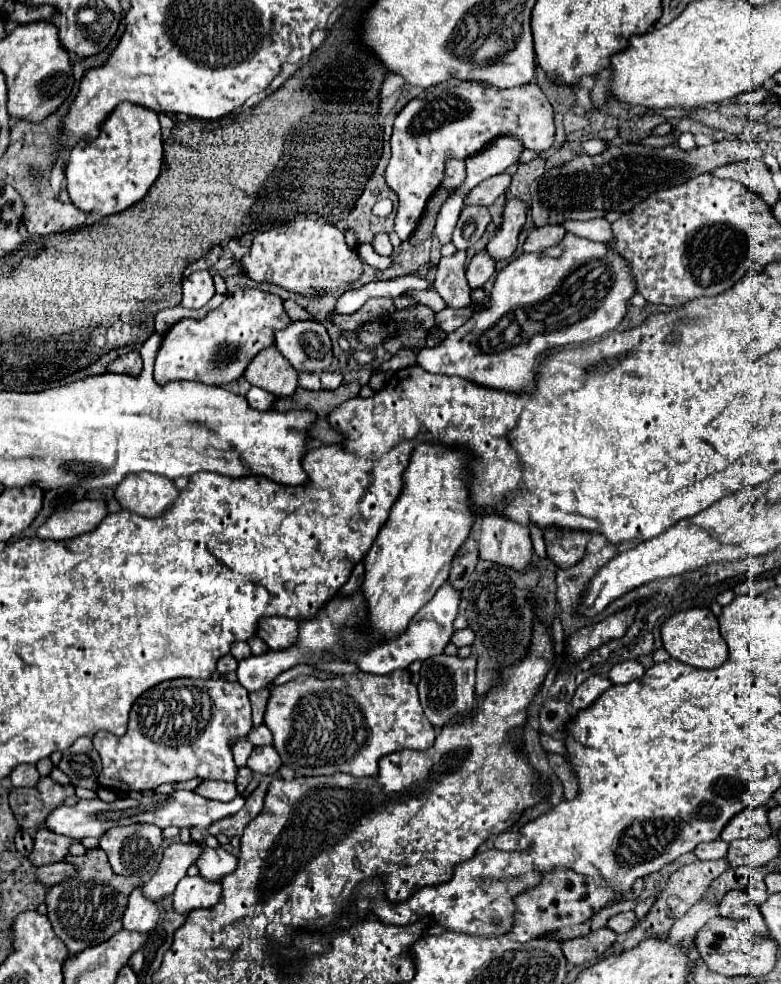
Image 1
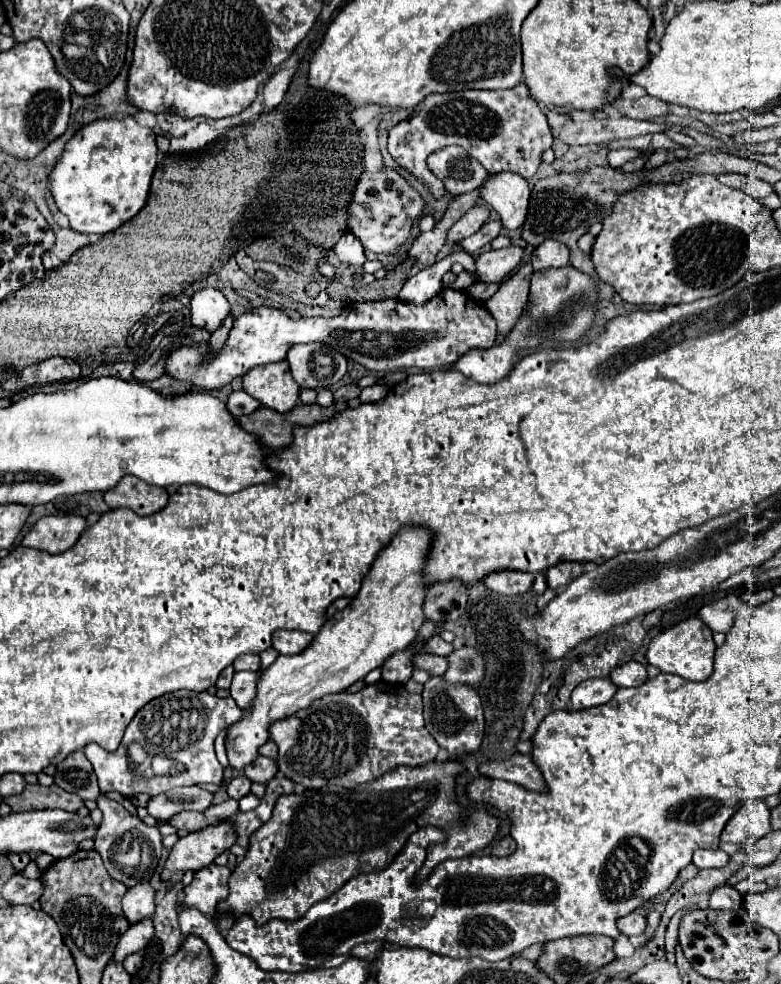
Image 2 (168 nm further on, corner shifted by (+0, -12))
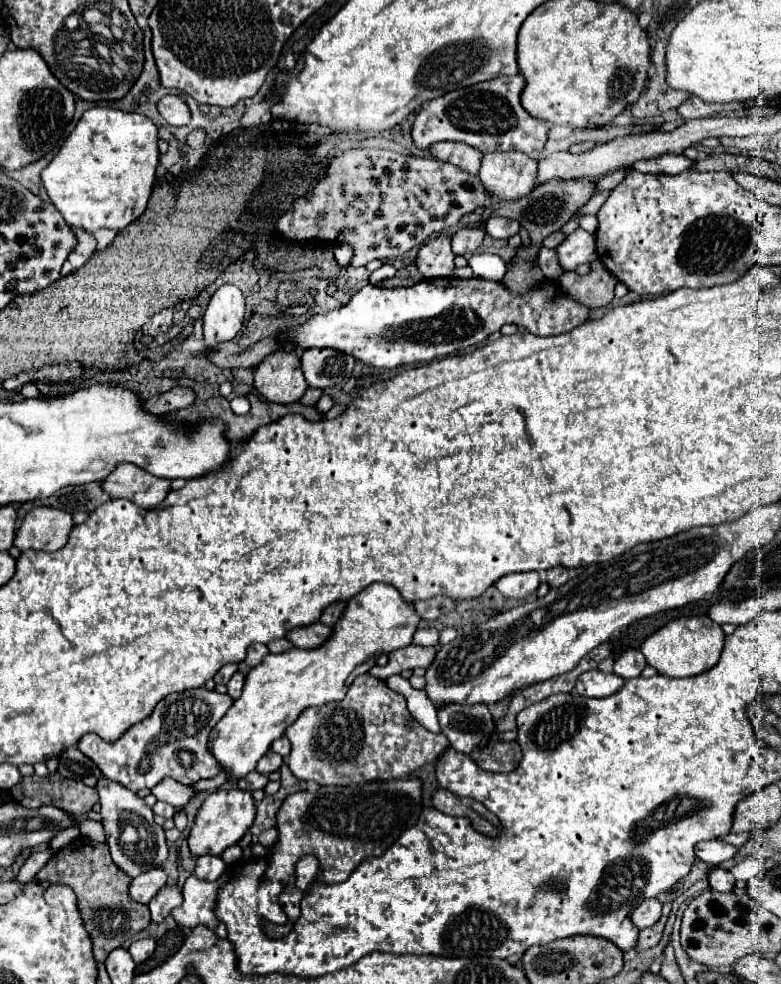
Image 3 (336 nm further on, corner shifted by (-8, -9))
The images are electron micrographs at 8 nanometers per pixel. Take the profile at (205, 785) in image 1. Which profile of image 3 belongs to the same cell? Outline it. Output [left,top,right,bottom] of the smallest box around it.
[151,780,197,806]

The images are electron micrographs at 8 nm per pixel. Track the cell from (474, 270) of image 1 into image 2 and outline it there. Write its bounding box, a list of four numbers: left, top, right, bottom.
[477,245,525,283]

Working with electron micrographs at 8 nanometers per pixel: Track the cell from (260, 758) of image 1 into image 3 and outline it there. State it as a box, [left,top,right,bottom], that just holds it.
[257,750,283,774]

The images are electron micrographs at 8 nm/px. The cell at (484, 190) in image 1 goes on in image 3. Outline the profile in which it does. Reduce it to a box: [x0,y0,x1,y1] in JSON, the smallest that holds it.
[451,228,485,254]

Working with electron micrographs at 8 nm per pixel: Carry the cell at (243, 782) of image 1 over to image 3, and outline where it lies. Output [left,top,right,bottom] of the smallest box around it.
[237,772,269,792]

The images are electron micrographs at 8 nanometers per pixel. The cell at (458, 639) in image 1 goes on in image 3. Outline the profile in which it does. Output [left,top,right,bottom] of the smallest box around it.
[413,628,439,646]

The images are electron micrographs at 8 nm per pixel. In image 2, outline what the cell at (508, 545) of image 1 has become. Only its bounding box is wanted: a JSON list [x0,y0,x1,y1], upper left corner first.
[485,571,535,595]

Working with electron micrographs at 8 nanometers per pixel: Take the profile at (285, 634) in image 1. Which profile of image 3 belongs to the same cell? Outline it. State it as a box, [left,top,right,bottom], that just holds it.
[287,622,331,648]

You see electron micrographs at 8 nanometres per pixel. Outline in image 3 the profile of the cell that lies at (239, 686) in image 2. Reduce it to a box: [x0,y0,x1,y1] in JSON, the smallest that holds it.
[227,672,245,700]

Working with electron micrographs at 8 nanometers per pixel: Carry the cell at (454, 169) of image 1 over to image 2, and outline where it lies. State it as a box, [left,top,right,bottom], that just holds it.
[427,145,489,195]

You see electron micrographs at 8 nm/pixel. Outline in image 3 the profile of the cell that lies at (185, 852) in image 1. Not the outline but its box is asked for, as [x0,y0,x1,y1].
[187,788,255,856]

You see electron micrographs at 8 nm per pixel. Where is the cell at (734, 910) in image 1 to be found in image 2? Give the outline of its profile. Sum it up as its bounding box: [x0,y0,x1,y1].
[709,885,743,911]

